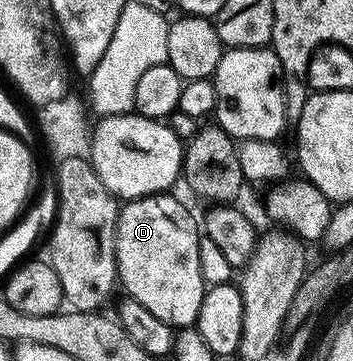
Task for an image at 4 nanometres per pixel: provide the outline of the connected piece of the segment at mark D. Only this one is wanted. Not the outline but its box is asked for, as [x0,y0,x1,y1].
[116,192,208,328]

